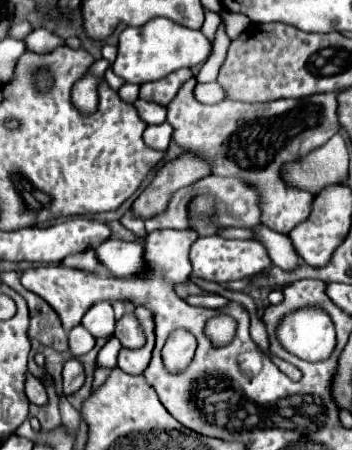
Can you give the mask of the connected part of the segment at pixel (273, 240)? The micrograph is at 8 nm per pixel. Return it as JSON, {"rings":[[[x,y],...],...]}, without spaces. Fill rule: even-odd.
{"rings":[[[257,225],[257,227],[253,227],[253,231],[257,233],[257,239],[267,247],[275,265],[279,265],[283,269],[293,269],[297,265],[299,257],[295,255],[291,239],[287,235],[275,233],[275,231],[267,229],[265,225]]]}

